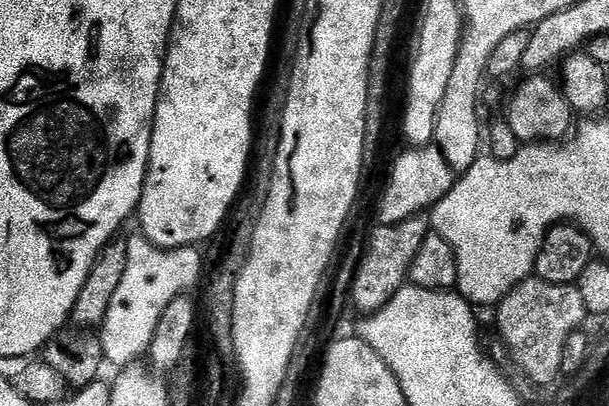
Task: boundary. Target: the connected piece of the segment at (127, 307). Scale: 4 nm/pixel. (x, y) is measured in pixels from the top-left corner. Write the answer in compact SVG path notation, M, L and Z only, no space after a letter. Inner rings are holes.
M142 234L128 237L124 279L106 313L106 320L99 330L104 359L115 368L134 365L141 354L146 355L151 347L153 332L173 300L193 287L200 274L203 262L196 247L163 250L153 245Z

